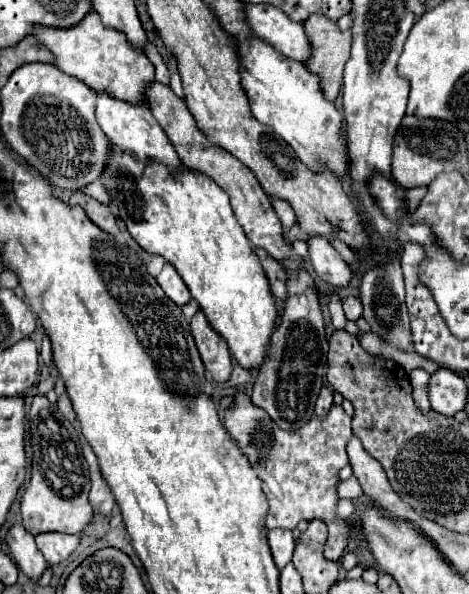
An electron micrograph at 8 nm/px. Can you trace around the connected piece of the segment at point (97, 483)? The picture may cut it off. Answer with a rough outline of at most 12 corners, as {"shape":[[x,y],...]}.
{"shape":[[88,444],[84,456],[90,464],[90,504],[94,514],[108,516],[114,498],[106,486],[96,456]]}

